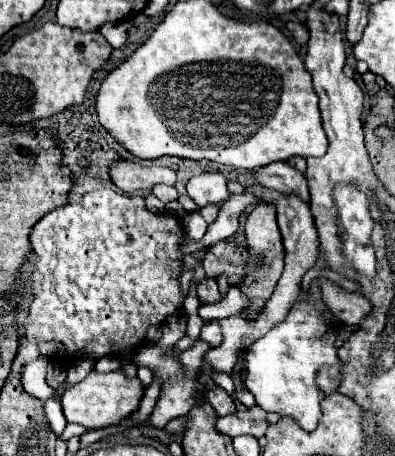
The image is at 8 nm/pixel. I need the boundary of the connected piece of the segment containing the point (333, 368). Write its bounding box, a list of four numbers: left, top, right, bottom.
[245,281,341,431]

